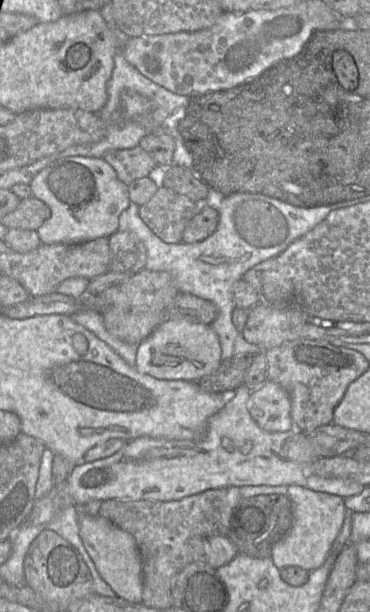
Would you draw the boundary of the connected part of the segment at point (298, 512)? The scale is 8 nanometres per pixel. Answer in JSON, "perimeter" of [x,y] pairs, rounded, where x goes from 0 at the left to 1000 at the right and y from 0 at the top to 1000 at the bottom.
{"perimeter":[[[805,792],[776,794],[776,810],[789,820],[789,861],[738,894],[730,913],[754,931],[811,926],[843,933],[862,928],[884,913],[941,833],[930,814]]]}

